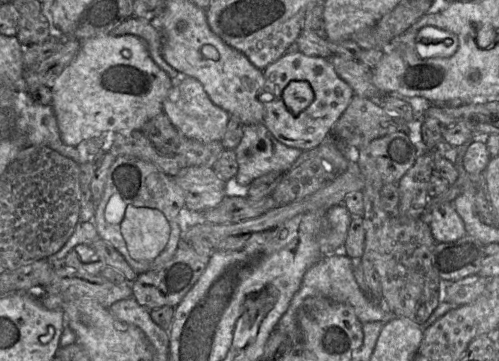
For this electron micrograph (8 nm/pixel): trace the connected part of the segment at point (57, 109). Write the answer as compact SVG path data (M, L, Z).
M101 35L97 37L91 37L84 40L78 40L80 42L80 48L75 58L71 63L63 70L61 75L56 79L52 89L52 102L51 106L54 110L57 120L61 140L63 143L69 146L76 147L80 142L87 141L92 138L105 136L107 141L116 133L131 132L133 130L140 130L142 126L151 118L163 111L163 102L168 97L171 89L173 88L173 80L169 75L162 70L151 58L147 44L141 38L135 35Z

